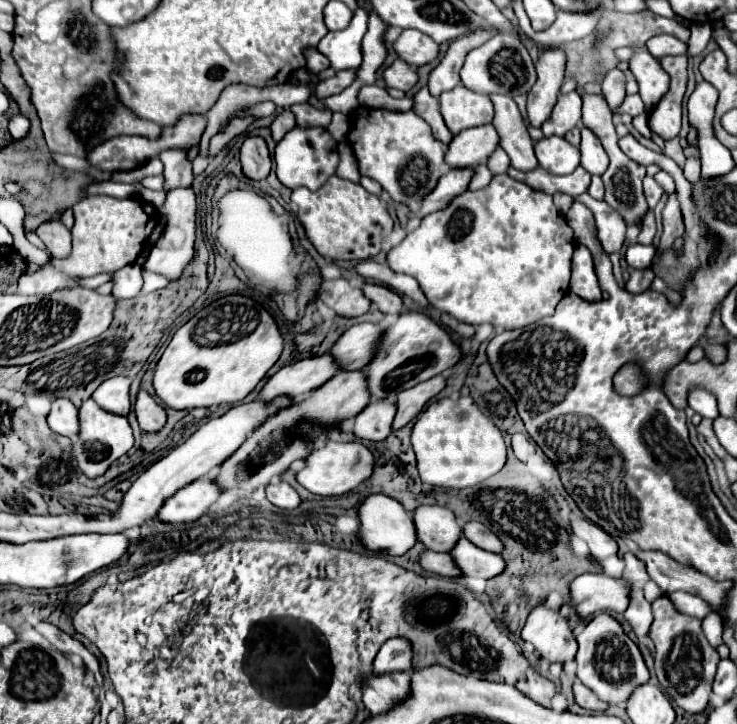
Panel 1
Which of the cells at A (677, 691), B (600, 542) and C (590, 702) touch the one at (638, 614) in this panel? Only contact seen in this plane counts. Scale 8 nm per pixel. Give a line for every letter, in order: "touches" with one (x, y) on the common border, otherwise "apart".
A: touches (652, 620)
B: apart
C: apart

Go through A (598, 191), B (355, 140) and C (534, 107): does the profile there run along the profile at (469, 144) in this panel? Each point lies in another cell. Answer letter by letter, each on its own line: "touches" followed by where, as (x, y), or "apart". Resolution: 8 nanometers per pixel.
A: apart
B: touches (444, 158)
C: apart

